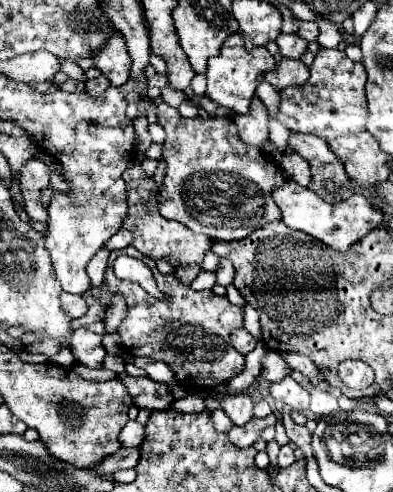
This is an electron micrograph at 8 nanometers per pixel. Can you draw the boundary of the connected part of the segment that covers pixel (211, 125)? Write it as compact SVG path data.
M162 102L156 108L156 116L158 124L166 130L166 140L162 144L164 150L162 160L166 162L166 176L158 190L158 210L166 220L176 220L186 228L190 228L192 232L202 232L212 240L222 240L222 242L242 240L254 230L262 228L264 224L280 220L278 206L274 204L270 192L286 182L284 174L276 164L272 172L272 162L260 148L248 146L240 140L238 128L232 118L200 116L190 120L182 118L180 112L166 102Z

